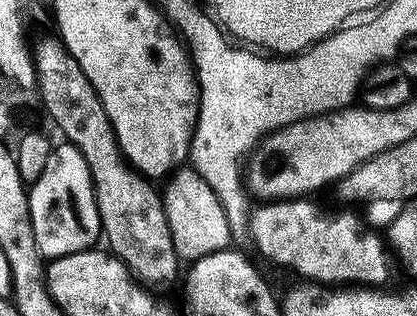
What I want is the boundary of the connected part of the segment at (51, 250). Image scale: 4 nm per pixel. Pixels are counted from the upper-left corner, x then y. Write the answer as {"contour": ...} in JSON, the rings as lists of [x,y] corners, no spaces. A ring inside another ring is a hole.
{"contour":[[[64,141],[58,143],[58,147],[56,144],[50,150],[43,173],[39,173],[27,191],[35,245],[42,257],[49,261],[96,248],[102,238],[101,218],[87,161],[83,161],[83,153],[71,144]]]}

